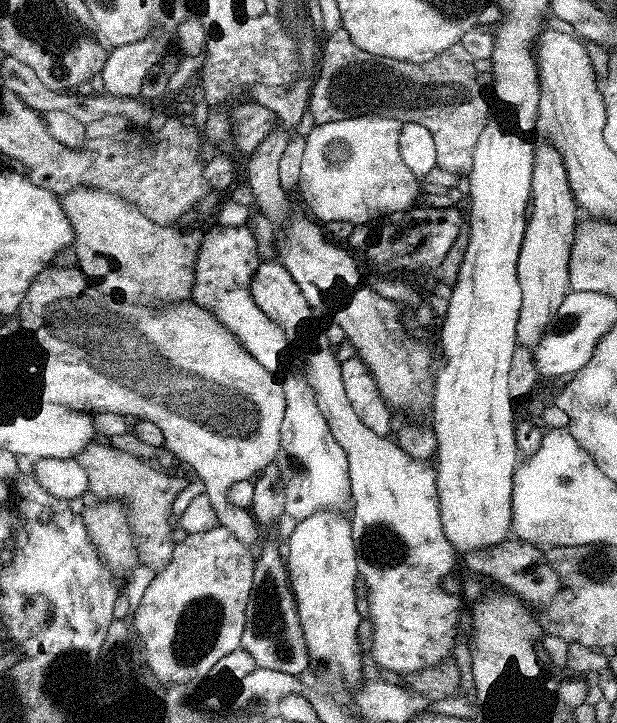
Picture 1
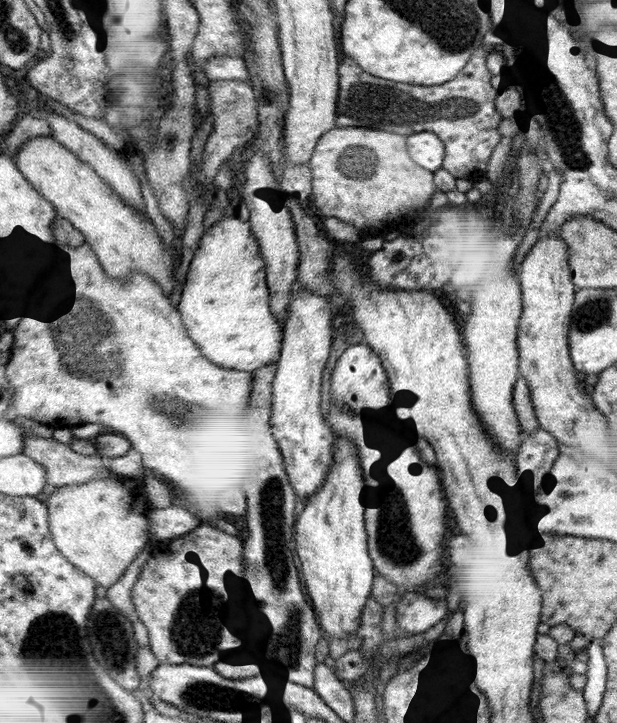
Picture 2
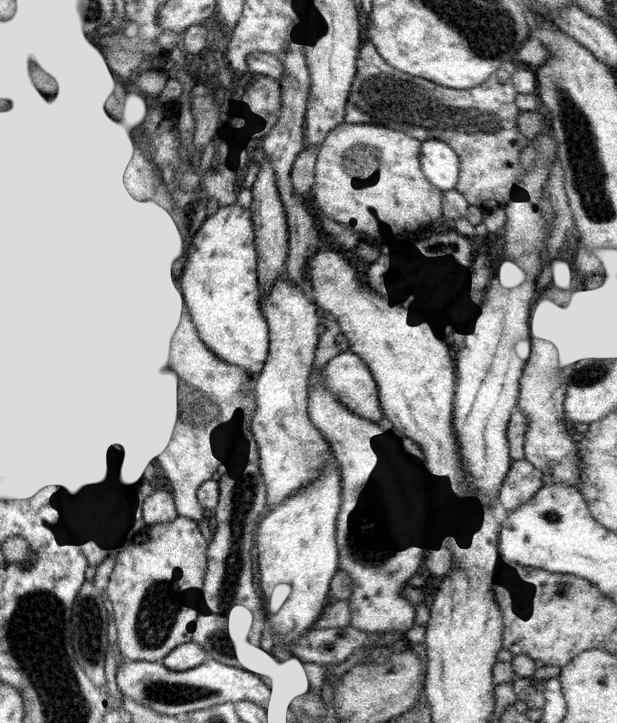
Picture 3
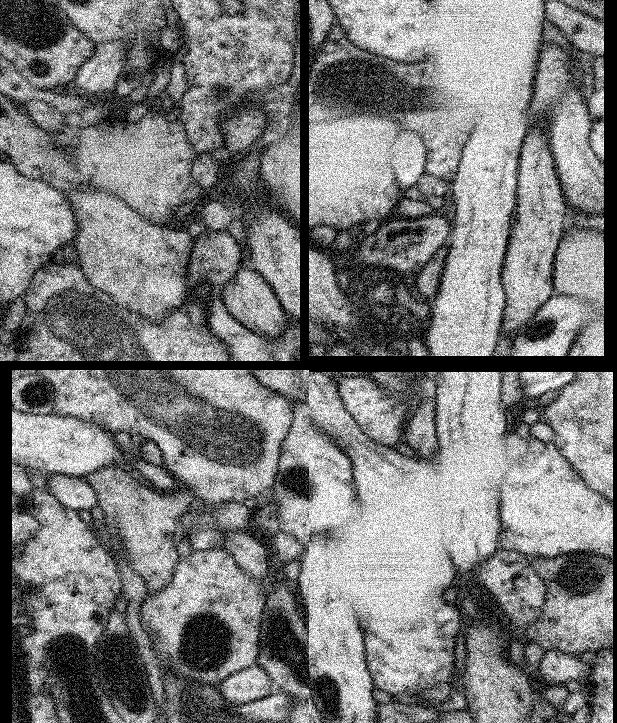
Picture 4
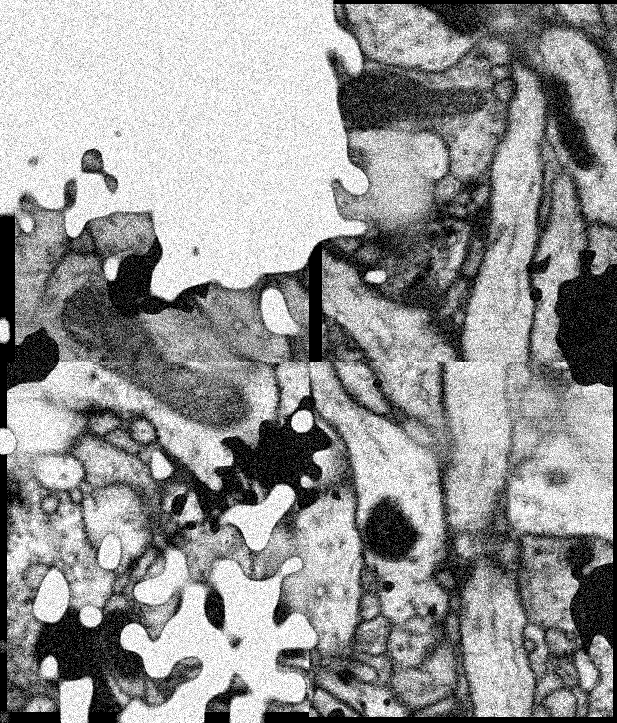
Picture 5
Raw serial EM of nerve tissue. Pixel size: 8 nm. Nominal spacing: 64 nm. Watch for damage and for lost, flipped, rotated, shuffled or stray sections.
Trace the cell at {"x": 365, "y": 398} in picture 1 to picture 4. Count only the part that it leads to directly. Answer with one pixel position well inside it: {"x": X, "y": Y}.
{"x": 380, "y": 418}

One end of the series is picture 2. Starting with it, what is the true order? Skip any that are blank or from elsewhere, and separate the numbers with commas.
2, 3, 5, 1, 4

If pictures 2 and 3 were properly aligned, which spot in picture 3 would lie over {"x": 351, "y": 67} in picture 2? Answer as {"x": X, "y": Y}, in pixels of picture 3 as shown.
{"x": 370, "y": 58}

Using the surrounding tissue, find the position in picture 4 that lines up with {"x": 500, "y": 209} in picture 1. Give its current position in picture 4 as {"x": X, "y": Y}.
{"x": 485, "y": 214}

